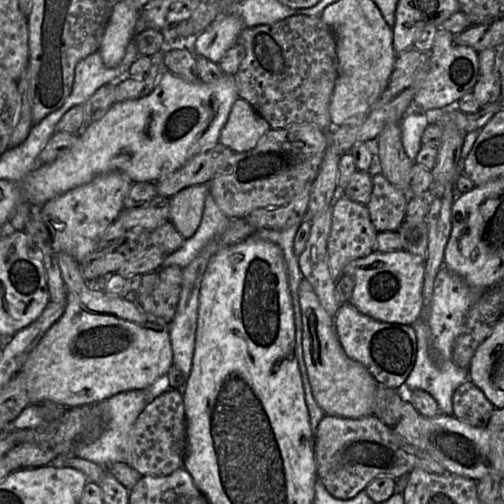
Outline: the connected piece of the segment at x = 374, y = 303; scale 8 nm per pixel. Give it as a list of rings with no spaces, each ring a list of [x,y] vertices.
[[[404,250],[392,251],[386,253],[373,252],[365,258],[353,260],[350,263],[348,263],[344,268],[344,275],[352,275],[356,280],[355,288],[353,290],[349,303],[353,304],[361,313],[370,316],[375,320],[381,322],[412,325],[419,318],[423,307],[422,290],[424,284],[424,272],[425,272],[425,261],[419,258],[418,256],[415,256]]]

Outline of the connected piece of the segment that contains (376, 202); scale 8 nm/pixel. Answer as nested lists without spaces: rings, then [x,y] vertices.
[[[382,173],[372,177],[373,190],[366,205],[378,232],[397,231],[406,215],[407,195],[391,184]]]

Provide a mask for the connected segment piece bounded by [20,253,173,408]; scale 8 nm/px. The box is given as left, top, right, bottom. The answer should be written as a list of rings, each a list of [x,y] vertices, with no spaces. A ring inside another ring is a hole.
[[[67,253],[58,254],[58,262],[61,270],[61,276],[65,284],[66,290],[66,309],[61,318],[56,321],[40,339],[38,344],[31,351],[27,357],[24,365],[20,369],[25,374],[26,388],[30,404],[41,404],[44,402],[51,402],[57,405],[62,405],[66,408],[73,408],[77,406],[87,405],[91,403],[99,403],[107,398],[110,398],[120,392],[125,392],[135,389],[146,389],[153,383],[157,382],[162,376],[166,375],[173,365],[173,352],[170,341],[170,323],[166,323],[162,319],[156,318],[153,315],[145,313],[140,309],[138,304],[129,298],[120,297],[117,295],[110,295],[98,289],[99,282],[87,281],[82,277],[80,266],[77,261]]]

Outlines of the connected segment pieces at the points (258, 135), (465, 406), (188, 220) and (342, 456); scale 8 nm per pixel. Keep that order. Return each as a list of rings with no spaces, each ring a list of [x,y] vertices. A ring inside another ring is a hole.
[[[238,98],[220,132],[218,142],[233,152],[247,152],[257,146],[270,129],[268,122],[249,102]]]
[[[469,380],[455,390],[452,403],[453,416],[474,427],[487,427],[495,409],[484,393]]]
[[[201,184],[187,187],[170,198],[169,221],[184,239],[197,231],[209,192],[209,185]]]
[[[325,415],[314,435],[317,475],[335,498],[356,496],[377,477],[402,477],[415,468],[443,475],[449,473],[431,455],[409,444],[376,416],[344,418]]]

